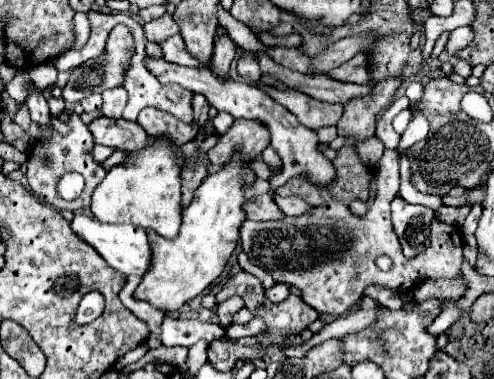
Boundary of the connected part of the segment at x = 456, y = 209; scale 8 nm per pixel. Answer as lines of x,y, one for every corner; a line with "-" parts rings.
466,202
461,206
444,206
435,211
435,217
446,224
461,227
473,204

